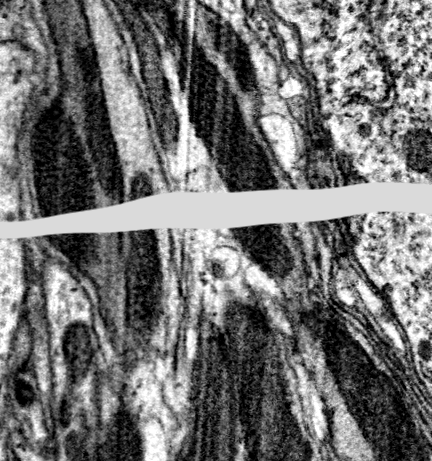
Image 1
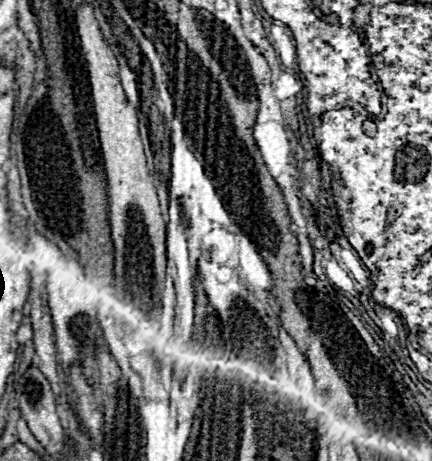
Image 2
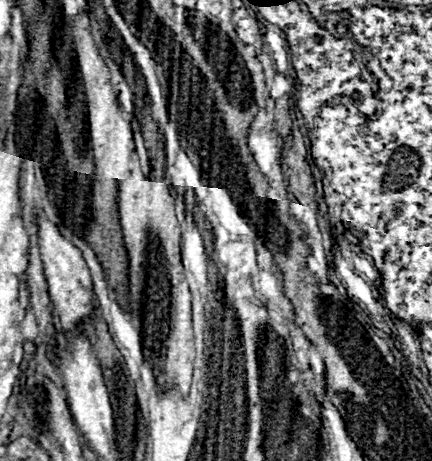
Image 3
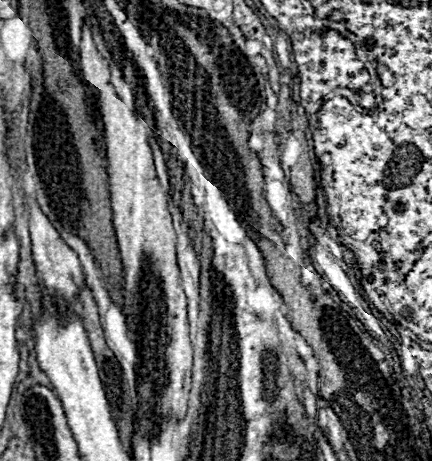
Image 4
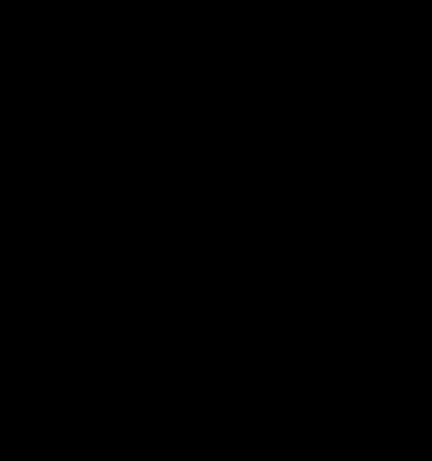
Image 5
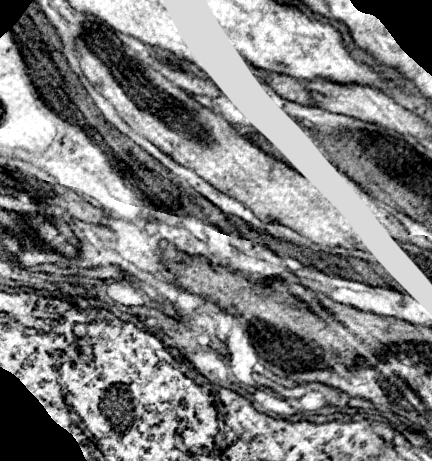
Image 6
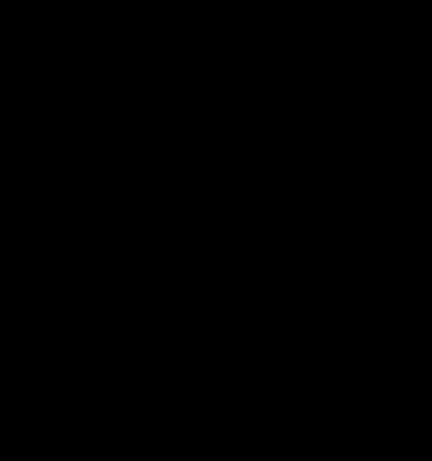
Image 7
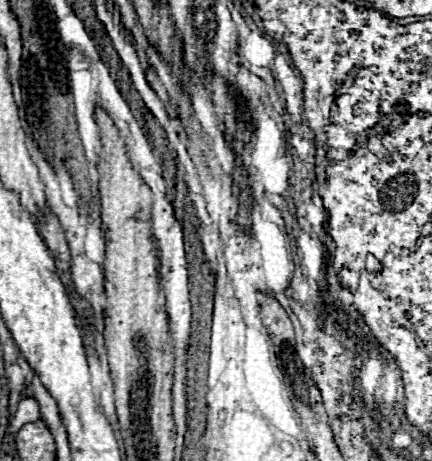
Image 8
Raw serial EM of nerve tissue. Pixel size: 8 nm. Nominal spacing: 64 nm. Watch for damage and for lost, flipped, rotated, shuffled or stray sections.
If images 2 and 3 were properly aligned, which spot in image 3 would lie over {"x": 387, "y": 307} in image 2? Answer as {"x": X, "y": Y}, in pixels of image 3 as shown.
{"x": 404, "y": 314}

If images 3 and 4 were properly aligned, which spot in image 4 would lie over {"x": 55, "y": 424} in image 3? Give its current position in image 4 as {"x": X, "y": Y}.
{"x": 52, "y": 429}

